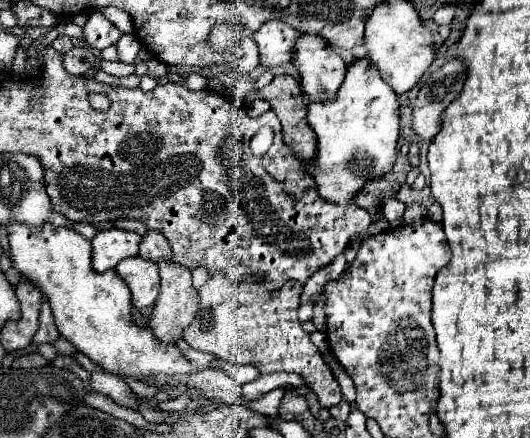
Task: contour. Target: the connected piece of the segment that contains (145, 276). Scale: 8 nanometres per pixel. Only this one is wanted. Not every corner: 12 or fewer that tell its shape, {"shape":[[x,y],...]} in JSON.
{"shape":[[132,256],[116,266],[136,308],[156,302],[158,266]]}

